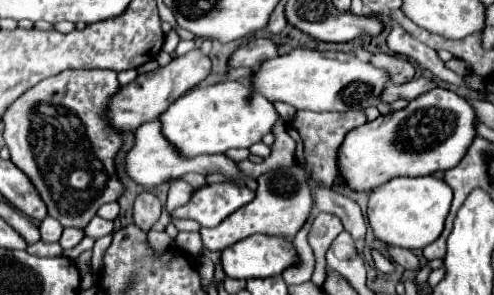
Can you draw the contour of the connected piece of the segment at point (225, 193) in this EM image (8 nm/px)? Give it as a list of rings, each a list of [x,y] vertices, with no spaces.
[[[233,183],[205,185],[193,193],[187,205],[177,207],[173,217],[177,219],[193,219],[201,227],[215,227],[227,215],[247,205],[255,193],[247,187],[237,187]]]

